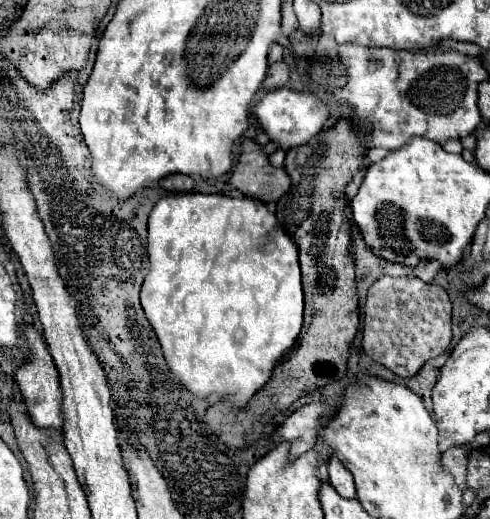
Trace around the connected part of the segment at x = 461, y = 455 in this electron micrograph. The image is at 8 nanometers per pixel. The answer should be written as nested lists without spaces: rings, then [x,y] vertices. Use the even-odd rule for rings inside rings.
[[[451,447],[441,455],[441,465],[453,475],[455,485],[459,489],[467,489],[465,477],[467,477],[467,457],[469,457],[471,449],[459,449],[459,447]]]

